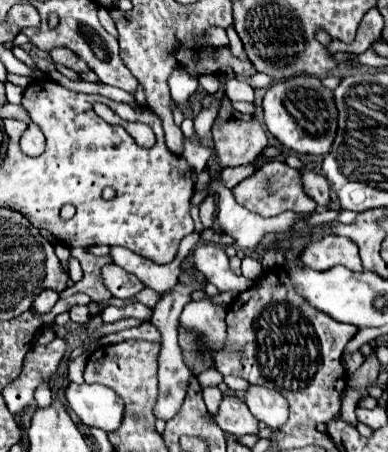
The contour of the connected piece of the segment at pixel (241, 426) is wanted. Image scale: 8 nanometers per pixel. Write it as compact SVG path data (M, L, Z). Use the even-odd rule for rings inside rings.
M226 394L222 398L222 404L218 408L216 414L208 414L212 422L216 422L226 434L232 436L240 436L240 434L256 434L258 430L258 422L256 418L252 418L252 414L248 412L246 404L242 398L234 396L234 394Z

